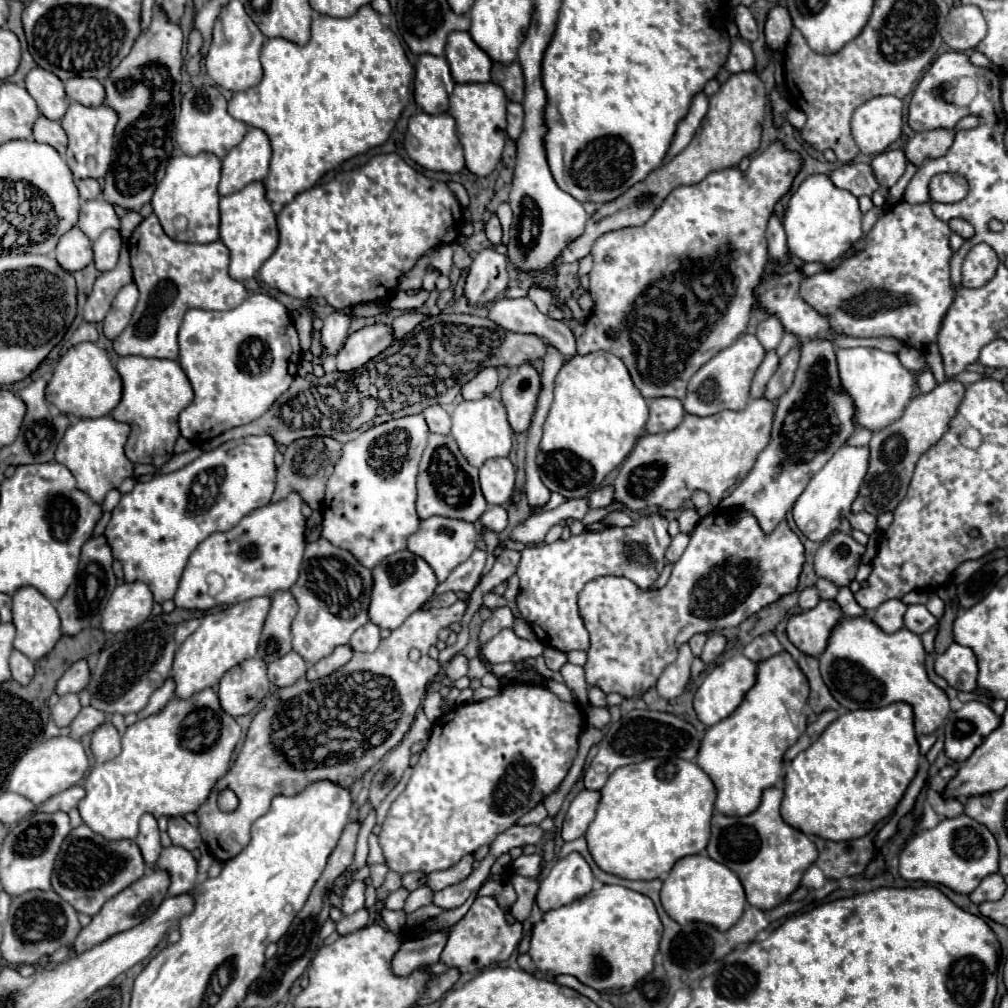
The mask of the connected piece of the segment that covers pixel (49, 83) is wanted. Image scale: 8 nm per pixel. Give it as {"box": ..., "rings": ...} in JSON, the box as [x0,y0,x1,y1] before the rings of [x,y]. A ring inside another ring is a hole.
{"box":[25,67,71,121],"rings":[[[39,67],[31,69],[25,79],[25,87],[27,87],[29,95],[35,99],[39,111],[47,119],[59,121],[65,115],[71,101],[65,95],[61,79],[55,77],[51,71],[45,71]]]}

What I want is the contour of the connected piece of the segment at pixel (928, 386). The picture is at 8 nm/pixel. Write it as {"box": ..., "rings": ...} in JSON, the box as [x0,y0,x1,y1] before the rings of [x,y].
{"box":[913,371,937,393],"rings":[[[917,371],[913,375],[915,375],[915,383],[917,383],[917,387],[919,387],[921,393],[927,393],[927,391],[931,391],[937,385],[935,379],[933,379],[933,375],[929,371]]]}

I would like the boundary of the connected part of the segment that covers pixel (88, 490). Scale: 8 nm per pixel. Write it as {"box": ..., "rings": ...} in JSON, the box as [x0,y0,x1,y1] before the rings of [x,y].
{"box":[55,417,133,503],"rings":[[[99,417],[99,419],[79,419],[75,425],[71,425],[63,441],[57,445],[55,461],[65,465],[73,477],[77,479],[77,489],[89,495],[95,503],[103,503],[107,491],[117,489],[123,479],[133,477],[133,463],[125,457],[123,445],[129,437],[129,425],[119,423],[113,417]]]}

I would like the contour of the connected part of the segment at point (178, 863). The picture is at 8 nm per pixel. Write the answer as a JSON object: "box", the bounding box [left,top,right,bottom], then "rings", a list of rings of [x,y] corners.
{"box":[157,845,197,895],"rings":[[[171,845],[171,847],[163,849],[157,867],[161,871],[167,871],[173,877],[179,877],[185,873],[185,885],[169,885],[169,895],[189,893],[193,889],[195,879],[197,879],[197,861],[191,855],[191,851]]]}

